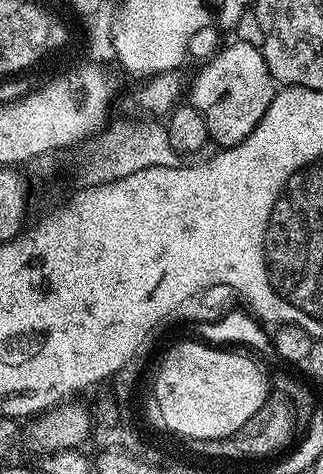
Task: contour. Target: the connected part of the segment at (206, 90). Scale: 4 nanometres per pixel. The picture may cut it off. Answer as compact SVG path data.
M241 41L233 42L229 47L228 44L221 46L186 87L187 102L202 113L209 140L220 149L246 141L246 137L254 133L258 121L262 121L266 109L270 109L270 101L277 92L259 47Z

